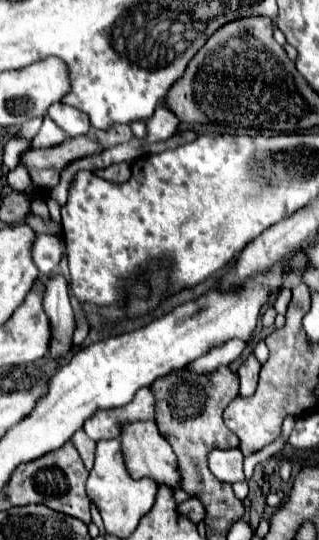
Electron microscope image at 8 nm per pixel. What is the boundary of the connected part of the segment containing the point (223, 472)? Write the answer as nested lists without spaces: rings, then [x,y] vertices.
[[[233,448],[233,450],[213,450],[213,454],[209,454],[209,468],[223,482],[233,484],[237,480],[245,480],[243,454],[237,448]]]

